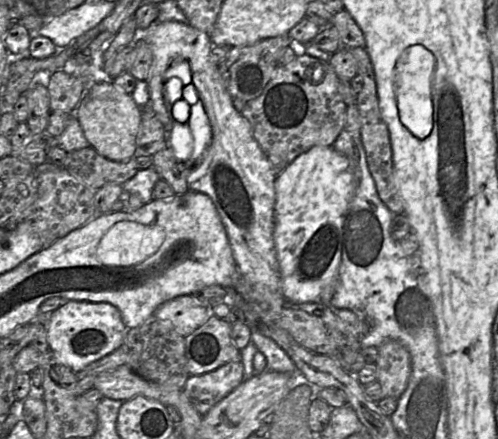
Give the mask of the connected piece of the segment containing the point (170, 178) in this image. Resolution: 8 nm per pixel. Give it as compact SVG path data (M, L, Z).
M168 137L162 148L152 156L152 168L160 179L172 187L176 195L183 195L189 191L187 178L194 171L194 167L183 165L176 160Z

